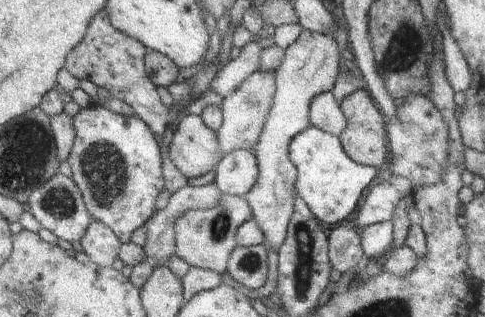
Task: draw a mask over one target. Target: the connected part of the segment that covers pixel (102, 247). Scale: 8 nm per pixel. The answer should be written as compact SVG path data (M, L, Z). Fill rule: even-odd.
M94 220L81 240L83 252L100 267L110 267L119 259L123 242L120 237L100 221Z

